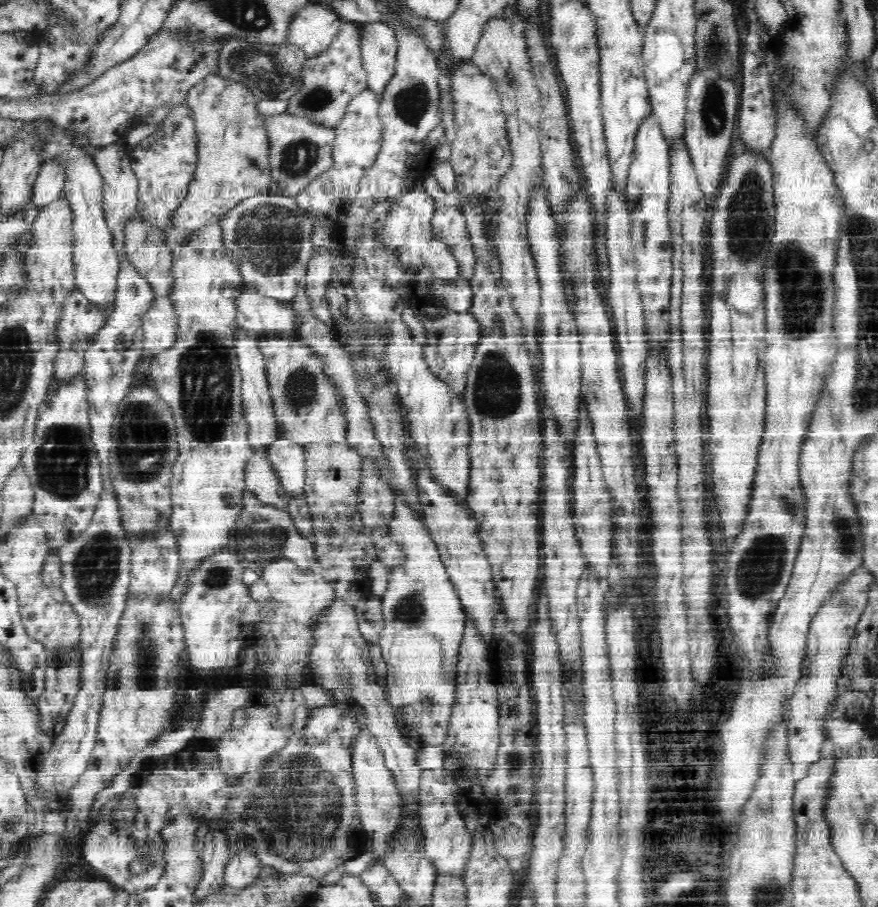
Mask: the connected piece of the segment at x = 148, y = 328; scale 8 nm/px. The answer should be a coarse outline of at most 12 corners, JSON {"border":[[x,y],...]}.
{"border":[[170,297],[153,300],[141,326],[145,349],[159,355],[178,340]]}

